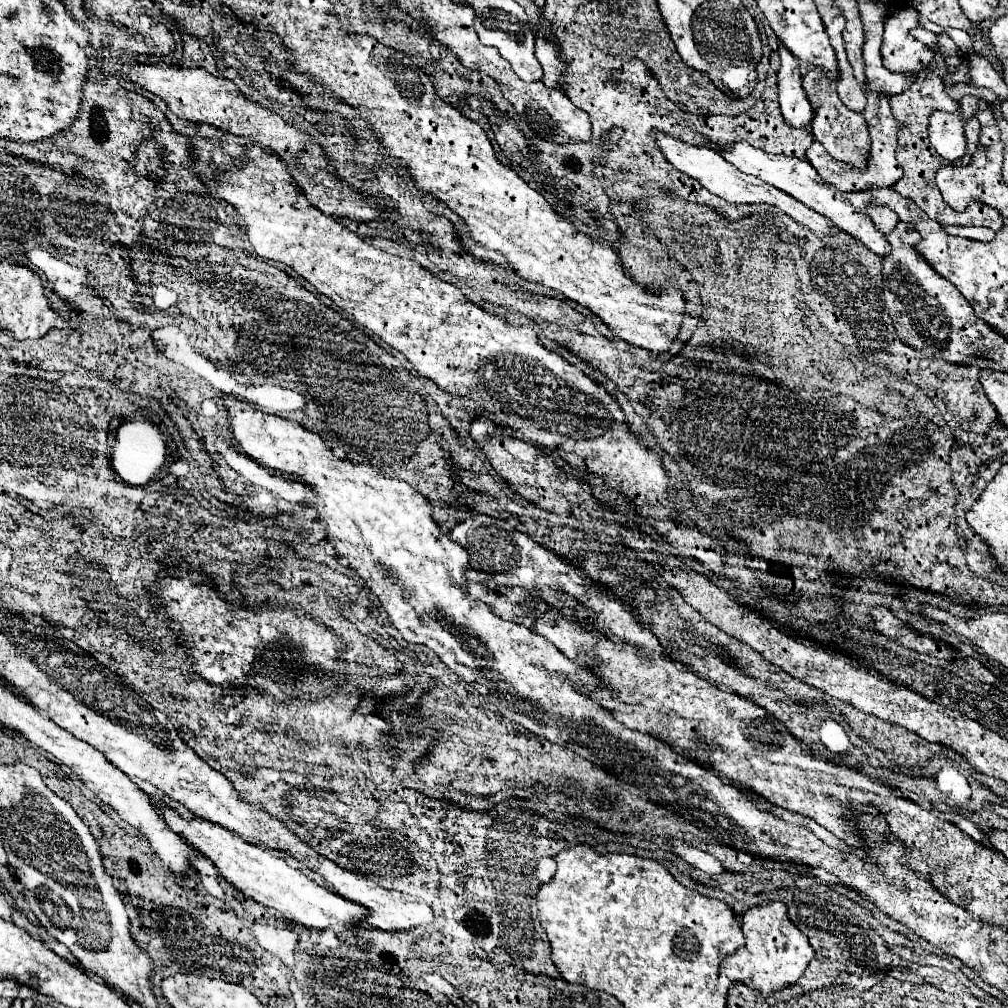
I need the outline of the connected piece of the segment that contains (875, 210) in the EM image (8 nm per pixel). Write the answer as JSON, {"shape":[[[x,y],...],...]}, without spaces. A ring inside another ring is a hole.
{"shape":[[[870,205],[868,213],[870,213],[870,219],[874,221],[874,225],[878,225],[878,229],[882,229],[882,233],[890,233],[896,227],[896,223],[898,223],[896,213],[890,213],[888,207]]]}

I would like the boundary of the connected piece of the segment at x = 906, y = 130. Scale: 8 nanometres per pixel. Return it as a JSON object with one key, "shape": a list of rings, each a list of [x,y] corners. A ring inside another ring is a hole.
{"shape":[[[930,69],[920,71],[916,75],[916,81],[912,83],[910,89],[906,89],[900,95],[894,95],[890,99],[894,117],[898,117],[898,121],[902,121],[902,129],[898,133],[898,149],[896,149],[896,157],[898,163],[904,169],[902,179],[892,185],[892,189],[896,193],[900,193],[902,197],[912,199],[922,211],[926,211],[934,221],[938,221],[940,225],[980,225],[980,227],[990,227],[994,231],[998,231],[1002,227],[1002,215],[988,205],[983,205],[979,202],[971,202],[965,211],[958,213],[954,209],[950,209],[936,183],[934,183],[934,175],[938,171],[938,167],[942,165],[950,165],[950,161],[946,161],[944,157],[938,157],[938,153],[934,153],[934,147],[928,141],[928,119],[934,111],[944,111],[944,113],[958,113],[958,103],[954,99],[950,99],[944,91],[944,83],[940,81],[938,75],[932,75]]]}

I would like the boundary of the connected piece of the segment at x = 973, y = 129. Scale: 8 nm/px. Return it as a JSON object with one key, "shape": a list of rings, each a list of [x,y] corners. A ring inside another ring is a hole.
{"shape":[[[974,115],[966,119],[966,123],[964,123],[964,135],[966,135],[966,155],[962,159],[958,159],[956,165],[966,165],[966,161],[972,159],[972,153],[976,149],[978,135],[980,135],[980,123],[978,123],[978,119]]]}

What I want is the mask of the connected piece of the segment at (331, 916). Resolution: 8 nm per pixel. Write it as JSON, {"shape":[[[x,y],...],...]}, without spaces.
{"shape":[[[162,811],[162,815],[166,817],[166,823],[170,825],[170,829],[174,829],[176,833],[182,833],[182,837],[186,837],[196,849],[204,853],[204,857],[212,859],[220,875],[226,881],[230,881],[234,887],[238,887],[244,895],[252,897],[254,901],[266,907],[276,909],[280,915],[284,915],[286,919],[294,923],[302,923],[306,927],[314,927],[322,931],[332,929],[340,937],[340,941],[346,941],[346,945],[354,945],[358,949],[372,947],[372,943],[362,937],[360,925],[364,925],[368,915],[368,911],[362,905],[348,901],[336,895],[334,891],[318,885],[316,881],[308,879],[304,871],[292,867],[286,859],[278,857],[270,849],[246,843],[242,837],[234,835],[232,831],[216,823],[202,821],[202,819],[188,821],[188,819],[182,819],[176,811]]]}

